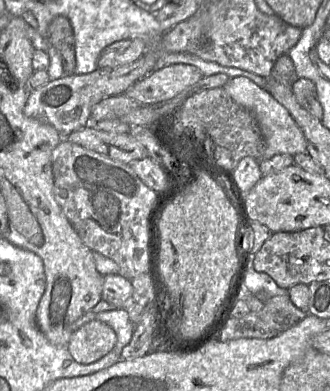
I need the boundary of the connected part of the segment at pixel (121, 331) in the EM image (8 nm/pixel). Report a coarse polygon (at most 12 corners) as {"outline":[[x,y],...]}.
{"outline":[[125,309],[99,313],[91,310],[75,321],[75,330],[95,319],[117,336],[119,356],[135,329]]}

